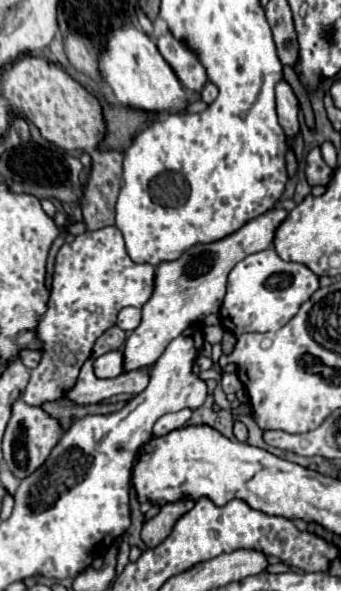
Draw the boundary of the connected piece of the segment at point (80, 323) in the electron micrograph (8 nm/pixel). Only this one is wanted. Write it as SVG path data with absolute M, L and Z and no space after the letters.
M106 226L84 232L74 242L64 244L56 254L48 308L38 324L38 340L42 344L42 360L30 370L30 382L22 392L22 400L30 406L60 400L76 384L82 364L90 358L94 342L116 324L116 316L126 306L144 306L152 296L154 266L130 260L122 232Z

